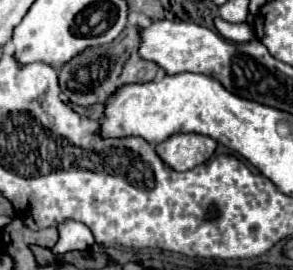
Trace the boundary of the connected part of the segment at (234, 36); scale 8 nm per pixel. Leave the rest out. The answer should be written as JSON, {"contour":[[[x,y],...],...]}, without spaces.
{"contour":[[[214,18],[214,26],[230,42],[246,42],[252,36],[252,32],[250,32],[250,28],[248,28],[246,22],[242,22],[242,24],[230,24],[230,22],[222,20],[222,18]]]}

